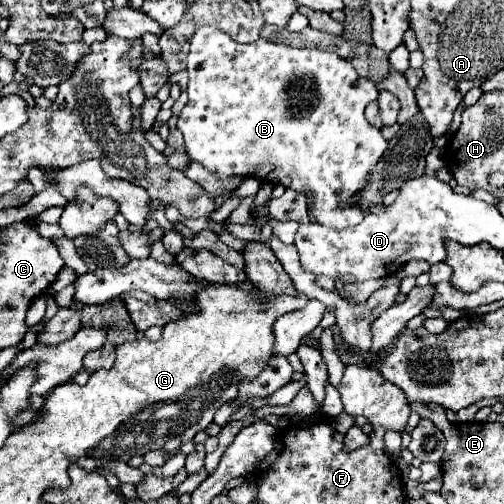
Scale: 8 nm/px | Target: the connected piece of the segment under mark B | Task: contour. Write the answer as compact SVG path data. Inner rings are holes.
M201 26L201 28L195 30L195 34L191 38L191 50L189 50L189 56L187 56L187 72L189 72L189 88L187 88L189 102L185 104L183 112L179 114L177 128L181 130L181 134L185 138L185 146L187 146L191 160L199 162L201 166L205 166L211 172L217 172L219 178L257 176L263 182L283 184L285 188L293 188L293 190L303 192L303 194L313 192L313 196L315 196L313 214L315 214L315 222L319 222L319 224L325 224L325 226L331 226L331 228L347 228L347 226L359 224L363 220L361 208L353 204L351 196L365 186L369 170L377 164L377 160L381 158L381 154L387 148L387 140L363 116L365 106L369 102L377 100L379 90L371 80L361 78L349 60L341 58L339 54L335 54L331 50L295 48L295 46L287 46L287 44L275 44L275 42L269 42L269 40L263 40L263 38L259 38L257 42L251 42L251 44L239 44L239 42L231 40L229 34L221 32L217 26Z

